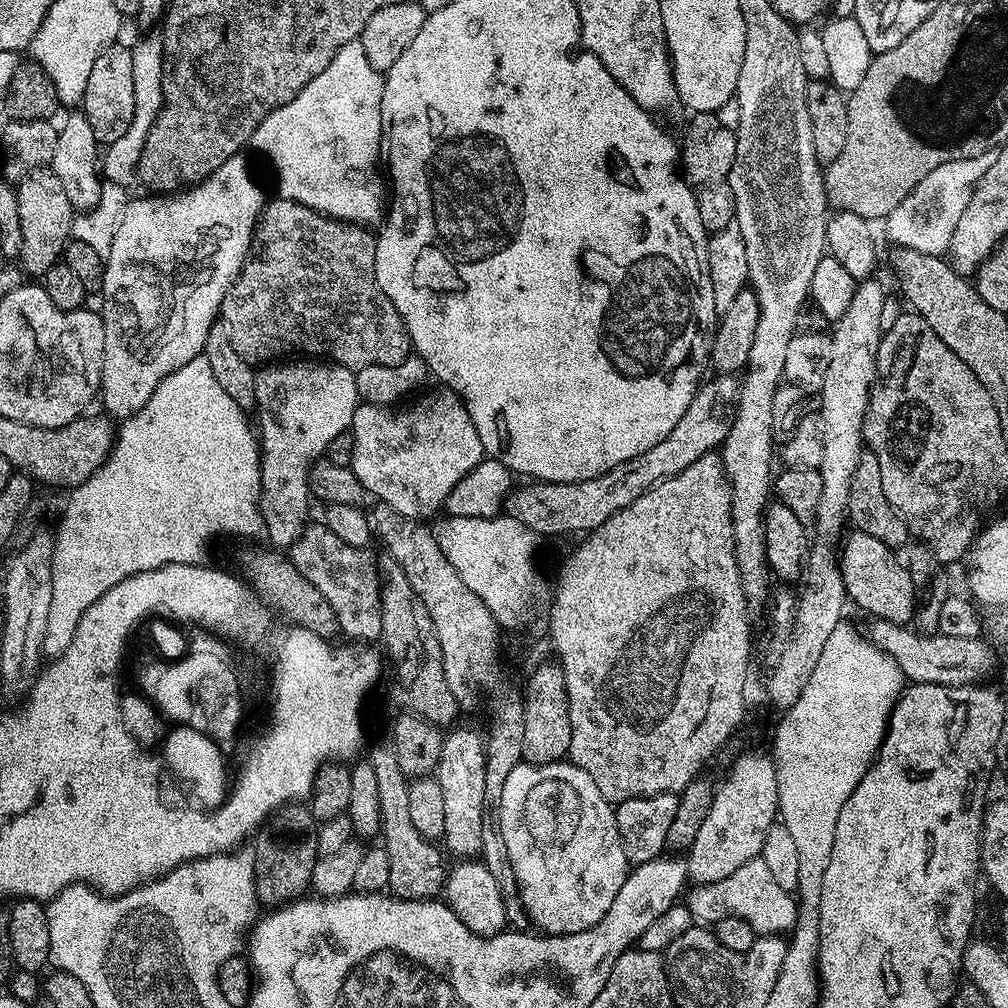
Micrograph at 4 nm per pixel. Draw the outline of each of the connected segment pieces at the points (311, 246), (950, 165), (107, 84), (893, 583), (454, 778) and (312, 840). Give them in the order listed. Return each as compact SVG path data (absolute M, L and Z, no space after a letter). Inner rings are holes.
M273 199L265 203L255 228L252 247L244 268L230 286L220 307L218 319L230 334L230 346L253 366L281 357L323 358L343 368L359 370L366 366L398 366L413 351L402 318L382 294L374 274L376 242L364 226L333 222L292 200Z
M991 148L975 158L955 159L954 162L944 162L923 179L917 191L917 198L926 206L910 208L909 203L903 203L895 208L886 218L884 226L892 244L897 247L910 248L930 256L942 256L948 251L952 241L954 228L962 218L962 213L969 205L973 190L983 174L994 166L998 159L999 149Z
M117 42L106 50L102 50L102 54L98 54L98 58L90 70L90 78L86 78L82 111L94 130L96 143L101 146L118 142L118 138L122 138L122 134L126 134L136 109L132 48L128 46L123 48L122 44Z
M855 530L843 537L838 548L840 573L844 589L848 592L848 600L856 603L862 611L869 612L869 617L911 625L912 616L916 613L916 587L905 561L896 556L899 555L878 542L878 538L870 538L870 534Z
M453 727L445 735L434 773L438 786L442 786L442 810L446 814L442 844L460 856L456 858L476 858L481 855L483 798L486 795L485 737L472 728L460 727Z
M293 802L277 811L275 814L268 817L263 824L260 825L258 831L255 833L254 841L251 845L252 853L254 854L254 874L256 875L256 899L261 905L272 904L268 906L283 906L285 904L292 903L293 900L303 897L305 893L309 891L310 885L312 883L312 875L314 874L314 862L317 858L316 851L316 829L318 827L318 822L314 817L312 817L312 809L307 803L304 802Z

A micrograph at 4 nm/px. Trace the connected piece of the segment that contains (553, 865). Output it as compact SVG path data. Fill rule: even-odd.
M521 762L510 770L506 777L506 786L502 786L501 804L498 809L498 830L502 834L503 841L506 842L506 853L510 858L510 866L513 867L514 876L517 878L517 886L520 892L521 902L528 914L528 919L533 925L537 924L541 933L550 936L565 936L574 934L582 930L590 930L610 910L610 902L618 898L618 890L622 890L622 882L626 882L630 871L630 865L626 858L626 850L622 846L622 838L618 834L618 822L616 821L616 810L613 801L607 800L594 786L594 778L586 774L578 765L571 762L561 762L558 764L525 764Z

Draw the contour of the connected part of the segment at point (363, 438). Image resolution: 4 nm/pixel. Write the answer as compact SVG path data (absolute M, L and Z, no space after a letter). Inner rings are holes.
M440 390L432 408L400 408L404 406L381 406L379 404L361 403L357 407L350 435L354 442L352 451L352 472L362 482L369 497L377 496L385 509L397 512L407 520L427 521L427 516L435 517L436 511L445 507L450 490L462 482L462 478L480 461L486 453L478 430L466 410L463 400L454 392Z

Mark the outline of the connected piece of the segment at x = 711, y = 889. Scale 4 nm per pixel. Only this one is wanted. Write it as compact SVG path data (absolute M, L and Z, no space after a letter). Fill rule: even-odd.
M763 858L738 866L734 874L713 884L697 884L686 896L686 903L693 919L698 922L715 922L722 918L746 918L750 926L761 936L779 936L791 933L796 922L797 898L793 893L782 890L770 874Z

